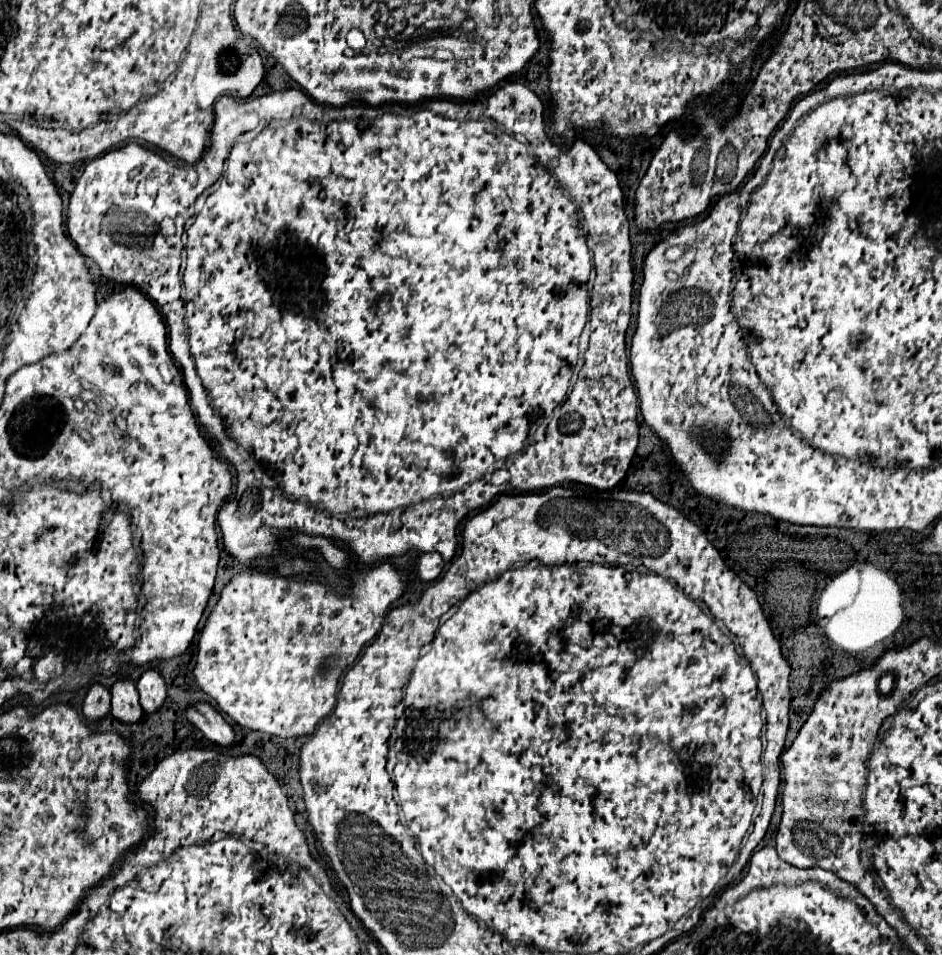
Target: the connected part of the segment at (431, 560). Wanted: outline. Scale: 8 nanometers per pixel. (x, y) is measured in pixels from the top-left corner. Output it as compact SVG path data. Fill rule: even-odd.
M423 553L417 559L417 577L421 581L433 581L441 575L443 567L445 567L445 561L439 553Z

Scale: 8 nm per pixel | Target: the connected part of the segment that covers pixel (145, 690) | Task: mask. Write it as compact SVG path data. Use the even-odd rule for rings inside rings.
M149 669L141 675L141 679L137 683L137 691L139 691L141 707L145 713L155 713L157 709L161 709L161 705L167 699L165 681L157 669Z

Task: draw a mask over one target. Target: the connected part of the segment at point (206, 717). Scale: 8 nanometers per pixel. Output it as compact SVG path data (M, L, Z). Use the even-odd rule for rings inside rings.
M197 703L195 707L189 707L185 711L185 717L215 745L233 747L235 743L233 727L209 703Z

